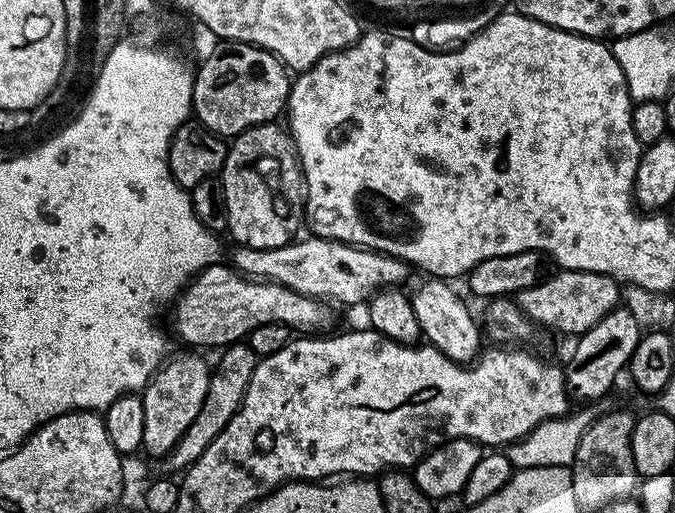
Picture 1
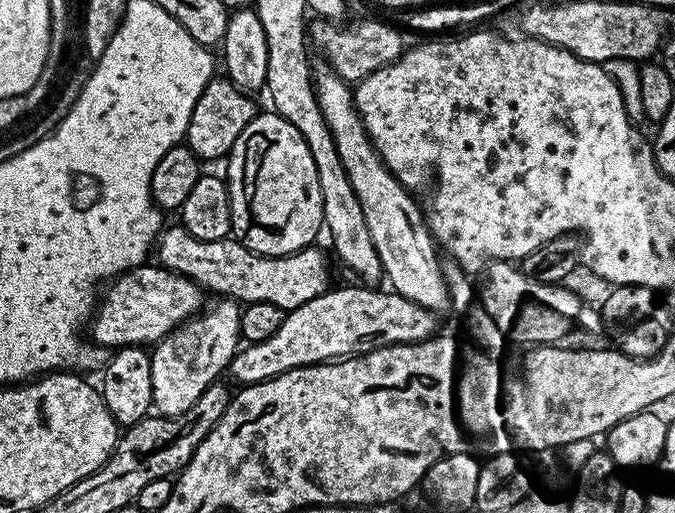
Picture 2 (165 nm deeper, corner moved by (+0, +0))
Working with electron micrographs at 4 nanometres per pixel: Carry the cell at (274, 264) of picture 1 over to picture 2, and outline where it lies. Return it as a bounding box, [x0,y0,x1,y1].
[158,226,330,310]

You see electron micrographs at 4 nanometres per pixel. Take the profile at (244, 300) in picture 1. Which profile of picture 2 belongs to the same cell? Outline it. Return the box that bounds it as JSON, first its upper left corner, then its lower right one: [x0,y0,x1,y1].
[90,262,205,350]

